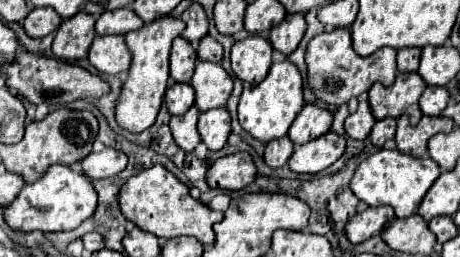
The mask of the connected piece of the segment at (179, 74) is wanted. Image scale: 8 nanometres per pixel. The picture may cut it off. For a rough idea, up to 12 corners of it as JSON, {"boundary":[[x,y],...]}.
{"boundary":[[183,37],[173,41],[171,77],[189,83],[197,53]]}

